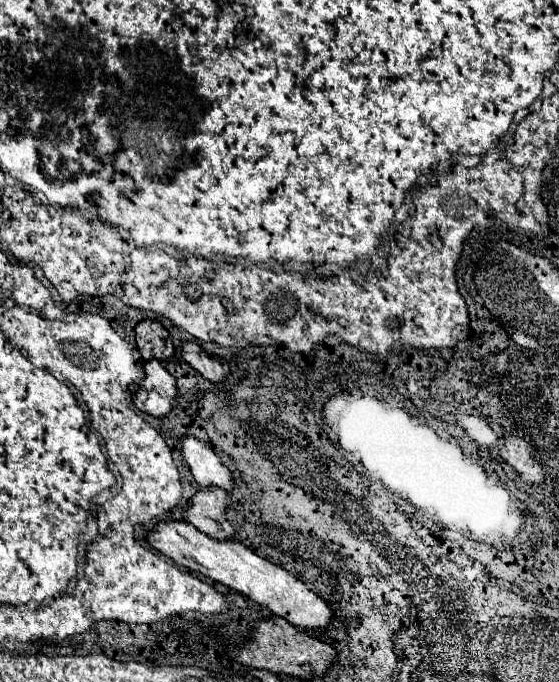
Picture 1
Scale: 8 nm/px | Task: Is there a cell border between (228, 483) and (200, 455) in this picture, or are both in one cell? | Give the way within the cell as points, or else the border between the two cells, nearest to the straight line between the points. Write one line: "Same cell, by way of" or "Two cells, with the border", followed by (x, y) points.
Same cell, by way of (213, 471)

